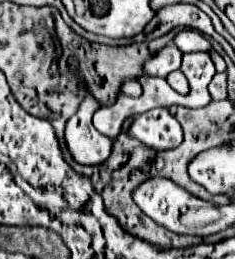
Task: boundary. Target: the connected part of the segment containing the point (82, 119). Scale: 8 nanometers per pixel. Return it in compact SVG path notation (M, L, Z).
M85 96L81 100L81 106L73 118L69 118L65 128L65 144L77 164L85 166L97 166L103 164L113 150L113 138L103 136L95 130L91 116L97 110L97 102L93 98Z

